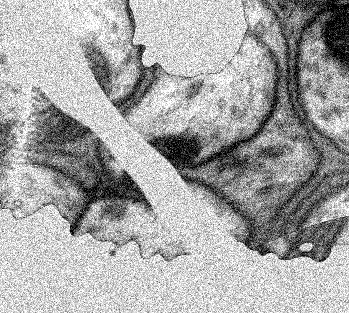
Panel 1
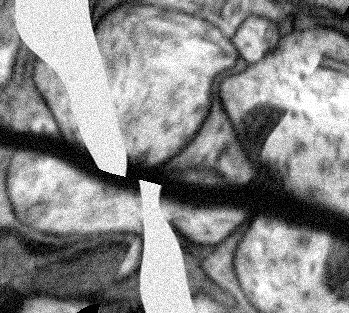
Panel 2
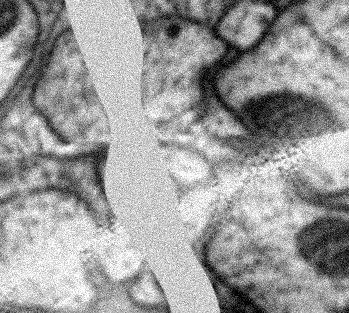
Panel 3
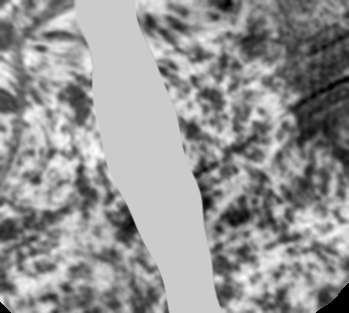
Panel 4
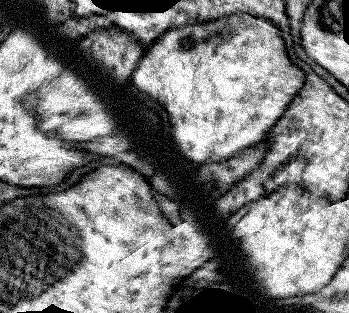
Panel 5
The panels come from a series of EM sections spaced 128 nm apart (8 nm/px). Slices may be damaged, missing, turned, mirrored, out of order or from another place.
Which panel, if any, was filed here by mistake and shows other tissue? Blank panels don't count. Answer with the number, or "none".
4

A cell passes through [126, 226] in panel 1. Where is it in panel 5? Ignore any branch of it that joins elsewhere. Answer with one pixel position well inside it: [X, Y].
[297, 235]

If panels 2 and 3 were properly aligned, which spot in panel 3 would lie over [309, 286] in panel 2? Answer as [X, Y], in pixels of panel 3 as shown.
[300, 263]

